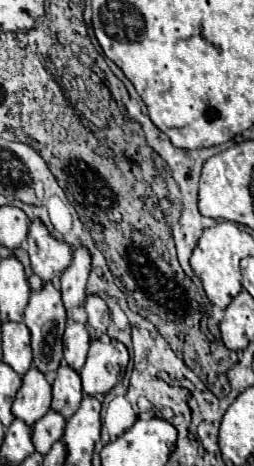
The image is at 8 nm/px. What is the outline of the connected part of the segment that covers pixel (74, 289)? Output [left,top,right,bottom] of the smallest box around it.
[61,247,91,317]

